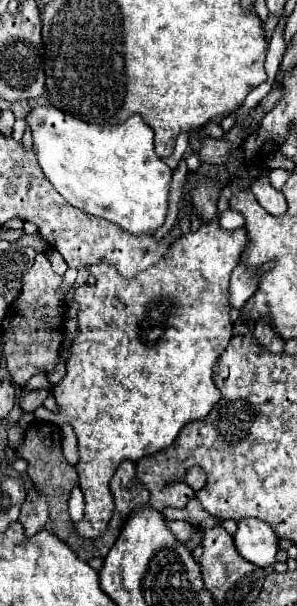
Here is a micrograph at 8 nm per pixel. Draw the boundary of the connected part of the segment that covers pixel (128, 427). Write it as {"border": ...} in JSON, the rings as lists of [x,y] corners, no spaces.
{"border":[[[207,222],[201,224],[197,232],[177,238],[157,264],[135,278],[123,278],[115,266],[102,263],[87,267],[96,278],[93,286],[83,284],[73,290],[73,300],[79,304],[79,334],[71,346],[67,374],[51,390],[61,412],[53,413],[40,406],[34,414],[39,421],[71,424],[77,434],[79,462],[75,470],[85,496],[85,516],[75,524],[79,536],[93,540],[107,530],[115,510],[109,480],[123,460],[139,462],[141,458],[167,450],[185,424],[205,420],[219,402],[221,394],[213,384],[213,364],[225,352],[233,336],[227,290],[229,276],[245,246],[247,234],[243,228],[229,232],[217,222]]]}

